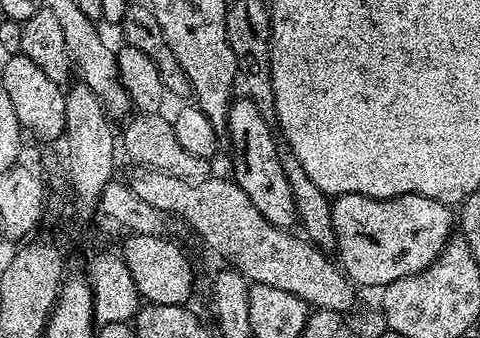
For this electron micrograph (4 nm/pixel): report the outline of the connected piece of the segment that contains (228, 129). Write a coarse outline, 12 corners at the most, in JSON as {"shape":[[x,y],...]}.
{"shape":[[235,98],[232,178],[277,227],[298,214],[267,116]]}

